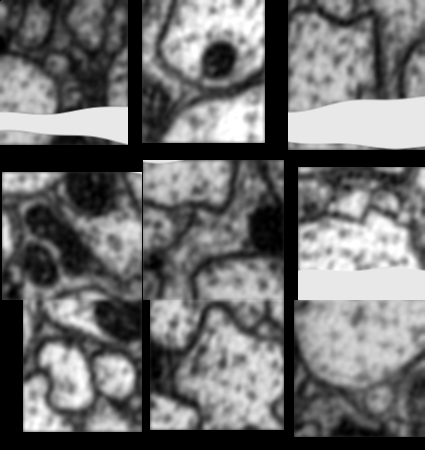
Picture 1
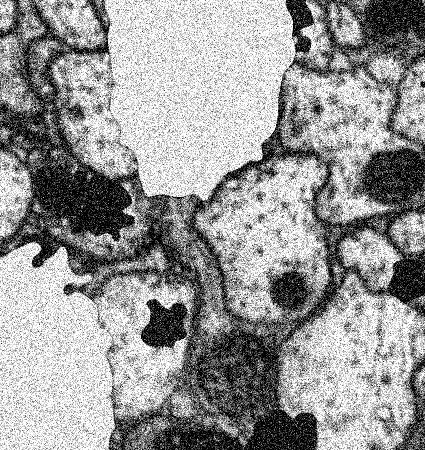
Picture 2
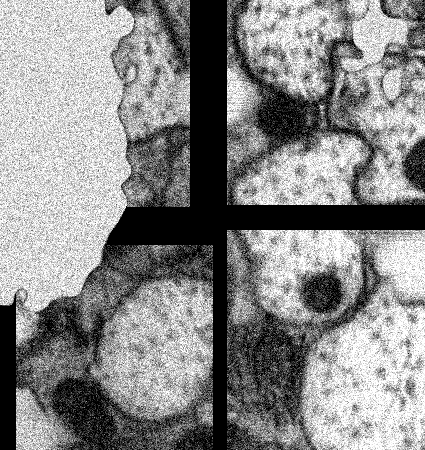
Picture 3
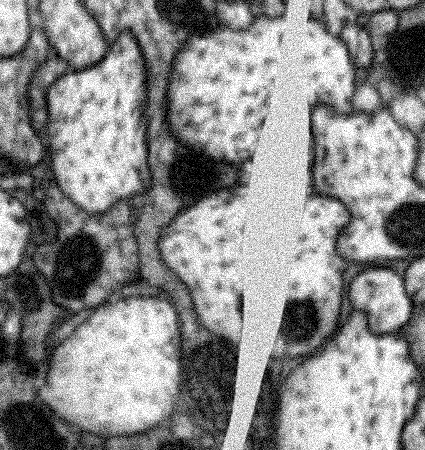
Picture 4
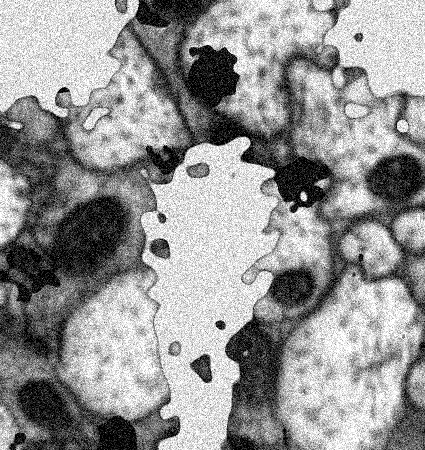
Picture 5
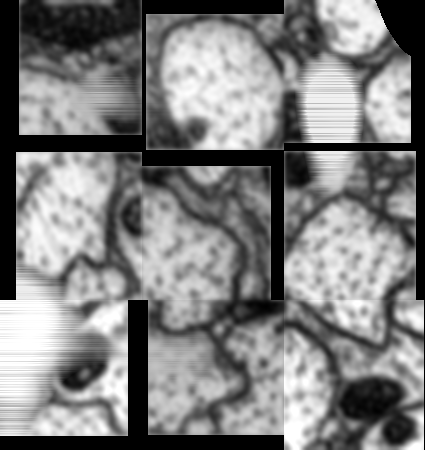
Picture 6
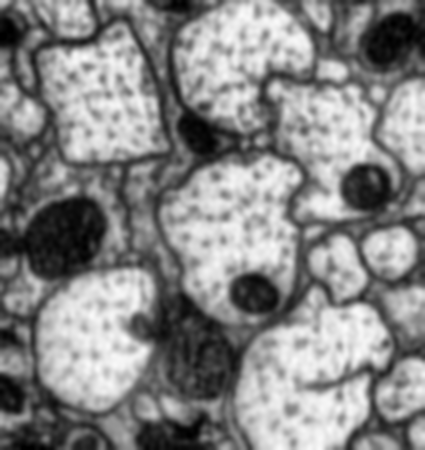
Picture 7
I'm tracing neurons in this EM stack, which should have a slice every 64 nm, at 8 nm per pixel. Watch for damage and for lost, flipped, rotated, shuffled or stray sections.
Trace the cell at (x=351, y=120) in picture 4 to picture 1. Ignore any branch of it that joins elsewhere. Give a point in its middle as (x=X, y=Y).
(x=237, y=379)

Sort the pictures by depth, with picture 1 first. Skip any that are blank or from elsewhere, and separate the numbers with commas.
1, 2, 3, 4, 5, 6, 7

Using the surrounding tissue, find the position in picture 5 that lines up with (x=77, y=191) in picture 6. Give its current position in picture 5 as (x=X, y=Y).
(x=335, y=334)

